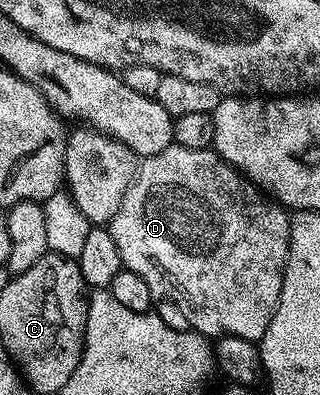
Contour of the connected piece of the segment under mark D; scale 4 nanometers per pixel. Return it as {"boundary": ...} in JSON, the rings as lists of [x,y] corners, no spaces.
{"boundary":[[[171,144],[163,151],[159,151],[159,155],[151,155],[138,164],[135,179],[123,199],[123,207],[119,207],[119,215],[115,215],[115,219],[109,221],[107,228],[111,239],[115,239],[115,247],[119,247],[119,259],[122,266],[135,271],[135,275],[139,275],[139,279],[143,279],[143,283],[147,283],[147,287],[151,287],[151,295],[154,299],[166,297],[167,300],[174,301],[185,312],[184,324],[194,333],[201,333],[210,339],[238,337],[257,343],[267,331],[271,319],[277,314],[285,264],[289,258],[290,224],[290,214],[278,202],[270,199],[253,182],[241,176],[212,148],[192,149]]]}

